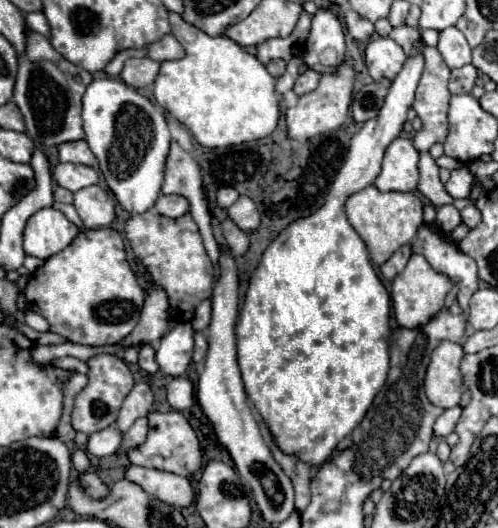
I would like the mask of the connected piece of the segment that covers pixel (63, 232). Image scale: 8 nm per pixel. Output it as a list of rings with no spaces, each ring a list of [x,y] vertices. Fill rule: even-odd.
[[[43,208],[27,220],[23,232],[23,248],[27,256],[47,260],[67,248],[77,234],[79,228],[69,222],[65,214],[55,208]]]

